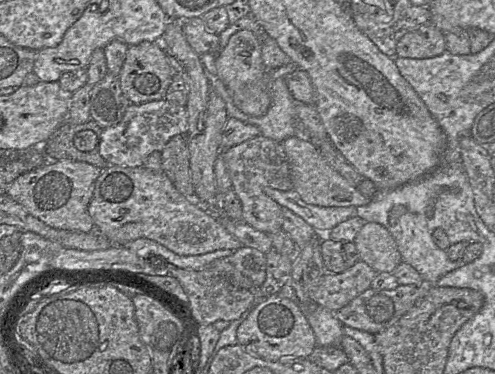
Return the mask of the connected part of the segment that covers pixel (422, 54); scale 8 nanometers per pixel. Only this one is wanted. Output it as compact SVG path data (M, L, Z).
M430 21L406 33L396 46L396 56L401 58L428 59L445 51L445 33Z

